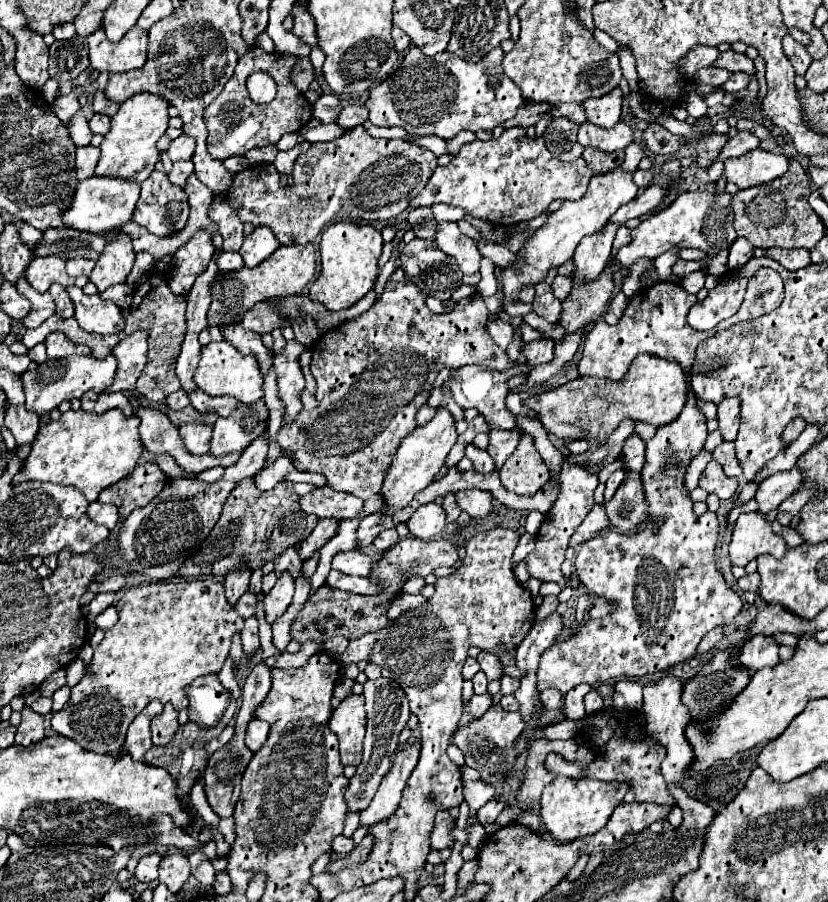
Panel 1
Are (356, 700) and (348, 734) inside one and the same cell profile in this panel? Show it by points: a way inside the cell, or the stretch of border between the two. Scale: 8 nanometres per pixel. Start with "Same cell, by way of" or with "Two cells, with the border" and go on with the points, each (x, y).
Same cell, by way of (351, 735)

